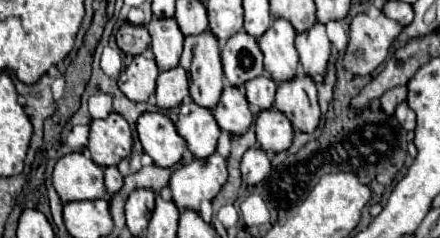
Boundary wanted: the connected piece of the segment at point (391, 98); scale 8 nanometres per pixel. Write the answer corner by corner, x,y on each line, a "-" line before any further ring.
407,85
403,87
393,87
391,91
385,91
383,97
381,97
381,109
387,113
387,115
393,115
395,107
407,99

